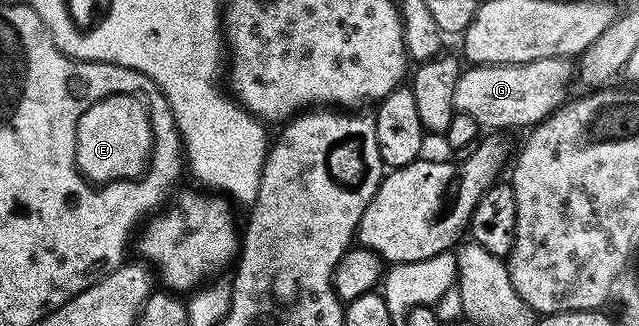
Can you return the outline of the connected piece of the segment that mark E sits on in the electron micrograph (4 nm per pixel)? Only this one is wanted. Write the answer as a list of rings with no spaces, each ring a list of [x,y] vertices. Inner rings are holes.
[[[113,93],[110,97],[99,99],[83,115],[75,131],[75,159],[82,177],[94,186],[109,185],[112,181],[131,181],[146,172],[151,160],[154,143],[153,128],[149,122],[149,110],[142,98],[132,93]]]

